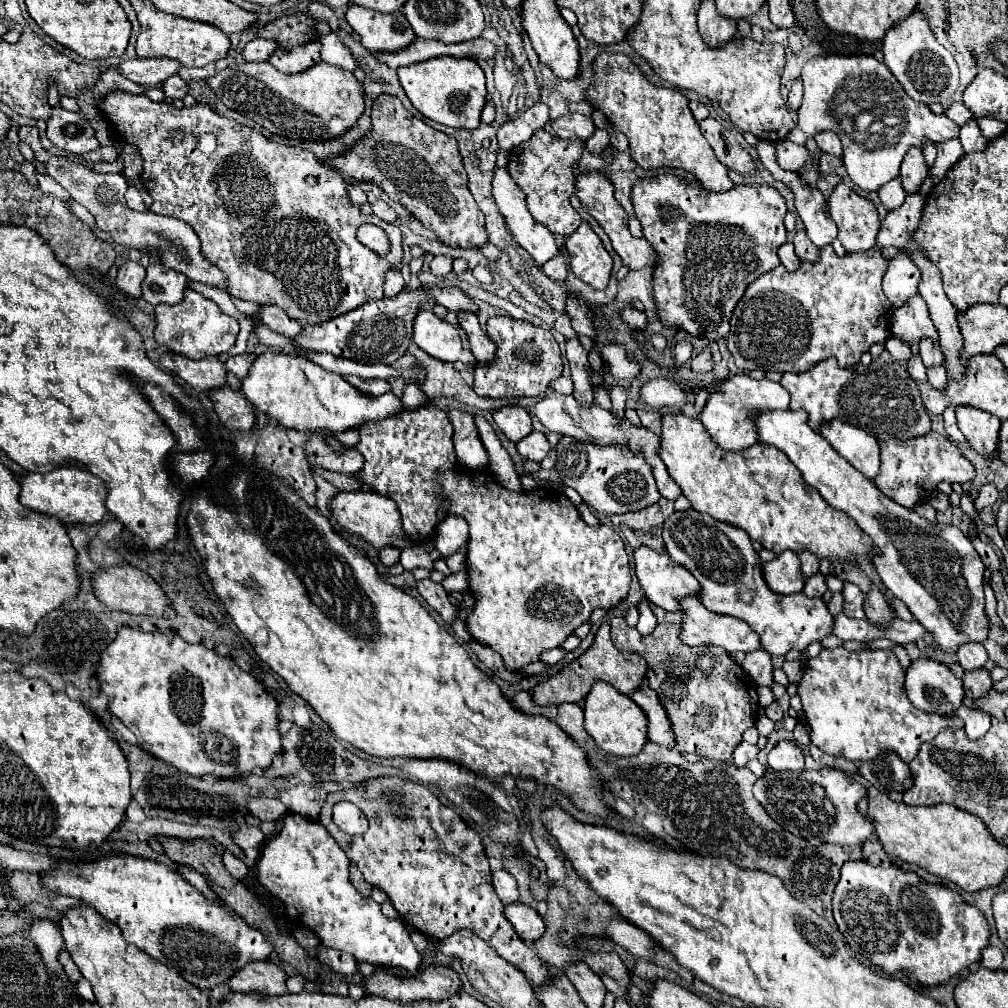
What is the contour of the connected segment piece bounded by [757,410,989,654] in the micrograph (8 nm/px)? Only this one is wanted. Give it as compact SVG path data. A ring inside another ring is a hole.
M773 410L757 416L759 442L771 444L787 454L797 466L803 480L817 488L817 492L835 508L851 516L857 526L873 540L879 556L871 562L881 576L881 582L903 600L913 616L933 634L935 644L955 654L967 642L983 642L989 634L989 620L985 614L981 556L975 552L971 540L957 528L939 522L929 522L915 510L907 510L889 500L873 480L861 476L847 460L833 452L833 446L807 426L805 410Z

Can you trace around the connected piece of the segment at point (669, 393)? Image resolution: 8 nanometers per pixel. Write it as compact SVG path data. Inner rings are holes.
M663 378L649 380L641 388L641 400L651 408L675 408L677 406L677 410L689 402L687 394L679 386Z

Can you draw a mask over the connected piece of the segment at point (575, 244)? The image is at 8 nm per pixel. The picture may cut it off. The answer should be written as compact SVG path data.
M587 222L567 238L565 248L571 258L571 270L577 278L597 290L607 288L613 260Z

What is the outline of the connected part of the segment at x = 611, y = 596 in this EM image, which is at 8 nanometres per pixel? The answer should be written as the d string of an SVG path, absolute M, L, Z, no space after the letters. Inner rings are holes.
M419 406L415 410L403 410L401 414L395 414L391 418L385 418L385 420L377 420L377 422L369 422L369 424L361 424L359 428L359 444L355 446L355 450L359 450L365 458L363 462L363 468L361 472L357 472L357 480L367 484L371 490L375 490L377 494L381 496L389 496L391 500L397 502L399 506L399 512L401 512L401 522L403 522L403 532L407 536L407 540L411 544L423 544L423 542L429 542L433 540L435 536L435 526L437 526L437 512L439 512L439 506L443 502L443 498L449 502L445 514L453 514L453 516L461 516L467 520L469 524L469 542L467 542L467 558L465 558L465 564L467 564L467 574L469 574L469 590L473 592L473 598L475 598L475 610L473 614L467 618L467 630L471 632L473 638L477 638L481 644L485 646L491 646L493 650L497 650L501 656L503 656L503 662L505 662L505 668L507 670L519 670L521 666L525 664L531 664L531 662L537 662L539 660L539 654L545 652L545 650L551 650L551 648L557 648L567 636L573 634L573 630L577 626L581 626L585 620L589 620L591 612L595 608L603 608L603 610L611 610L611 608L617 608L625 598L627 598L627 592L629 592L629 584L631 584L631 570L629 570L629 560L627 560L627 554L625 554L625 546L623 546L623 540L619 538L619 534L615 530L611 530L609 526L605 524L599 524L599 526L589 526L583 522L583 518L579 516L577 508L569 502L569 498L563 494L563 492L557 492L557 490L551 490L551 488L533 488L529 492L513 492L513 490L507 490L503 488L497 480L491 480L491 472L489 470L467 470L459 464L457 460L457 454L455 454L455 448L453 448L453 426L447 418L447 414L441 410L441 408L435 408L435 406Z

